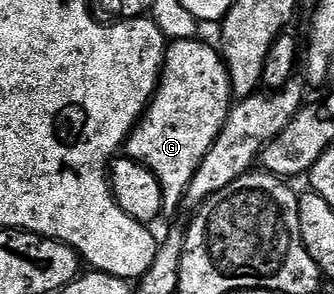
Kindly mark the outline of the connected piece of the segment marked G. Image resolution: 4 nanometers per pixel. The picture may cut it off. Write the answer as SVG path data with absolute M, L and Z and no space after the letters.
M175 40L166 47L157 92L123 149L124 155L145 164L159 178L166 213L182 207L187 186L195 178L195 170L199 170L207 150L211 150L219 130L223 130L235 100L220 51L203 40Z

